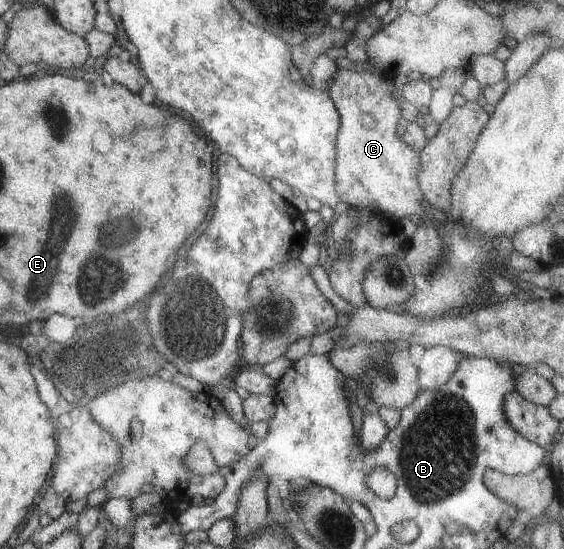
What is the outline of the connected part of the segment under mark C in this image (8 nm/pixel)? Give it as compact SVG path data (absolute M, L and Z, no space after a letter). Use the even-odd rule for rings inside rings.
M337 69L330 74L326 94L339 116L335 136L334 192L338 200L349 207L374 205L378 214L383 212L398 218L416 215L421 220L430 220L433 218L431 211L419 212L417 208L423 197L416 180L419 152L428 138L415 121L409 122L401 137L396 136L400 110L392 88L391 78L369 72Z

